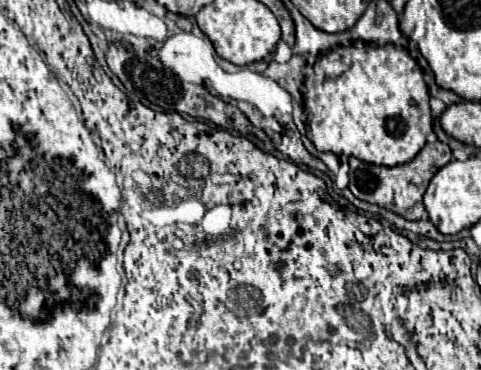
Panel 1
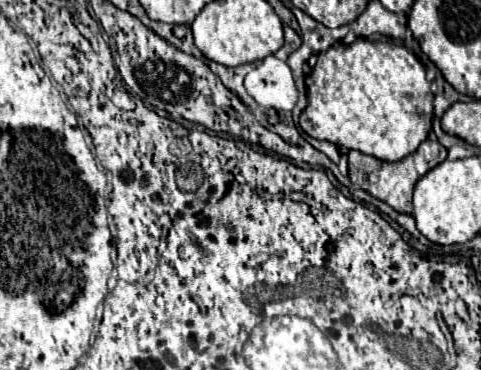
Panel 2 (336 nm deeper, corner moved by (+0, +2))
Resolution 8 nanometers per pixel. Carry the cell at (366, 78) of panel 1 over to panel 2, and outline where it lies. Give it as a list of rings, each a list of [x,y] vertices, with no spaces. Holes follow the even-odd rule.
[[[360,38],[358,42],[350,44],[350,46],[344,46],[344,44],[334,44],[332,48],[328,48],[326,52],[320,52],[318,54],[318,62],[312,70],[312,86],[308,86],[308,106],[304,108],[304,112],[300,114],[300,128],[316,138],[316,140],[328,140],[336,146],[344,146],[348,150],[358,150],[362,154],[368,154],[368,156],[374,156],[378,160],[386,160],[386,162],[396,162],[396,160],[402,160],[404,156],[412,154],[420,142],[426,140],[430,128],[432,128],[432,100],[434,100],[434,94],[430,90],[430,82],[426,80],[426,70],[424,65],[420,62],[418,57],[412,52],[408,52],[404,46],[388,40],[388,42],[380,42],[380,40],[366,40],[366,38]]]

